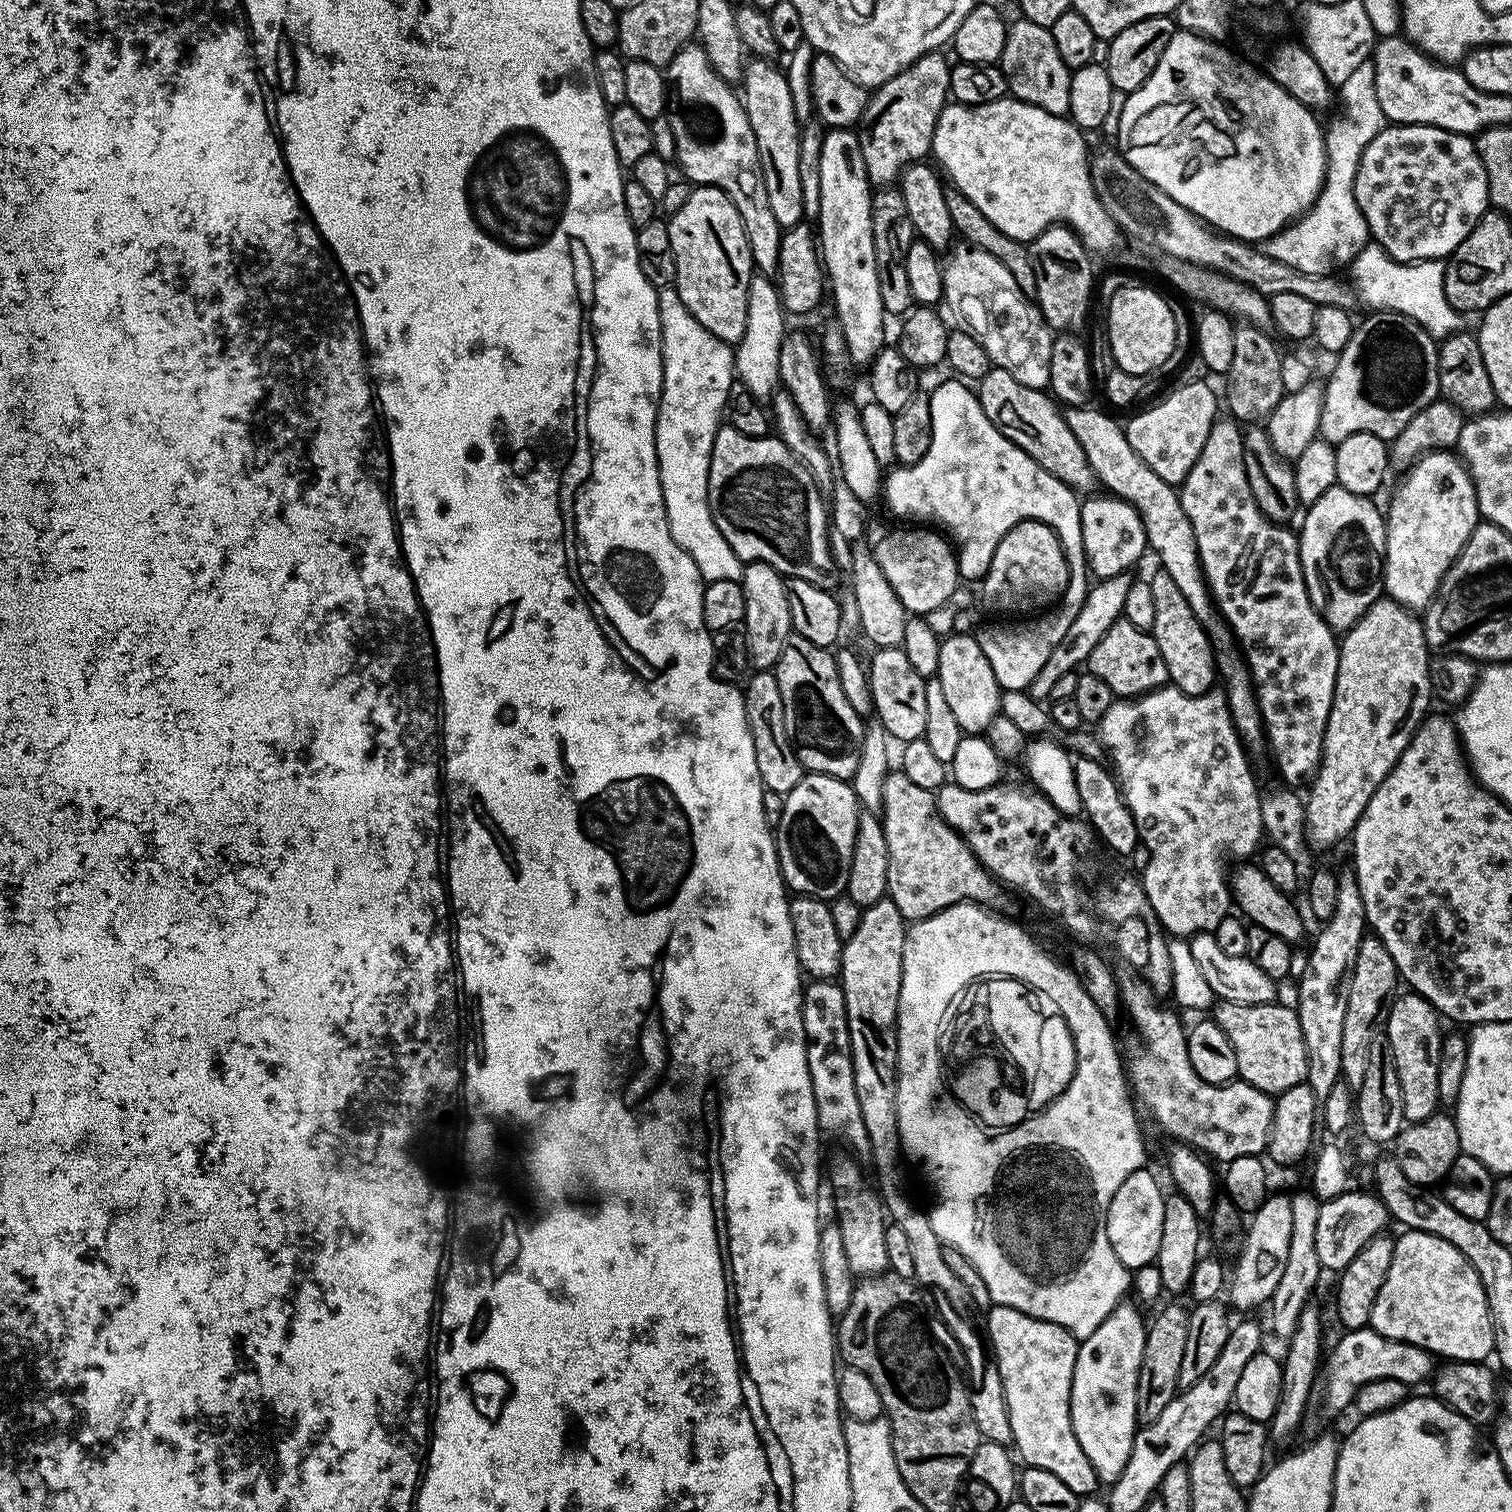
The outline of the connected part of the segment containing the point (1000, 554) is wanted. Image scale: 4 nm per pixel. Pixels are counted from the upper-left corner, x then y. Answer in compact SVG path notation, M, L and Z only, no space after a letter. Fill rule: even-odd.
M1023 520L1013 526L998 542L983 584L984 600L996 612L1036 614L1055 605L1068 585L1066 554L1056 532L1037 520Z

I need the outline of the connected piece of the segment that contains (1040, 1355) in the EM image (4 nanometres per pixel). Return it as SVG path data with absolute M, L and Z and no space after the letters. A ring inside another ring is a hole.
M1001 1304L988 1308L988 1336L990 1347L994 1350L998 1370L1002 1374L1002 1386L1006 1390L1006 1406L1010 1414L1010 1430L1015 1451L1020 1451L1019 1459L1027 1467L1050 1470L1050 1474L1062 1478L1074 1494L1084 1498L1098 1488L1096 1471L1090 1466L1090 1458L1082 1454L1082 1446L1078 1446L1078 1438L1074 1434L1074 1426L1070 1418L1070 1394L1072 1393L1072 1375L1076 1361L1078 1341L1062 1326L1054 1322L1039 1320L1033 1316L1022 1314L1010 1306Z

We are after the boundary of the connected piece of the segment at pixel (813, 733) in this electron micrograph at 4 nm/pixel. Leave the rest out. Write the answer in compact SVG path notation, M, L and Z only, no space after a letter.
M798 635L788 637L774 669L778 690L782 690L786 710L786 734L800 764L808 772L821 772L839 780L851 781L862 754L865 721L846 702L842 682L838 682L836 657L829 649L814 646Z

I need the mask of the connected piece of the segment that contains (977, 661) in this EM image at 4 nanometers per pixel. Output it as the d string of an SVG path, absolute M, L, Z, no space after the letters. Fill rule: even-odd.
M945 635L940 642L938 654L938 670L935 679L942 682L942 690L946 693L946 702L950 705L950 714L958 718L958 726L964 734L984 734L988 727L1001 715L1000 683L994 678L994 670L990 670L990 658L982 654L982 646L975 635Z

